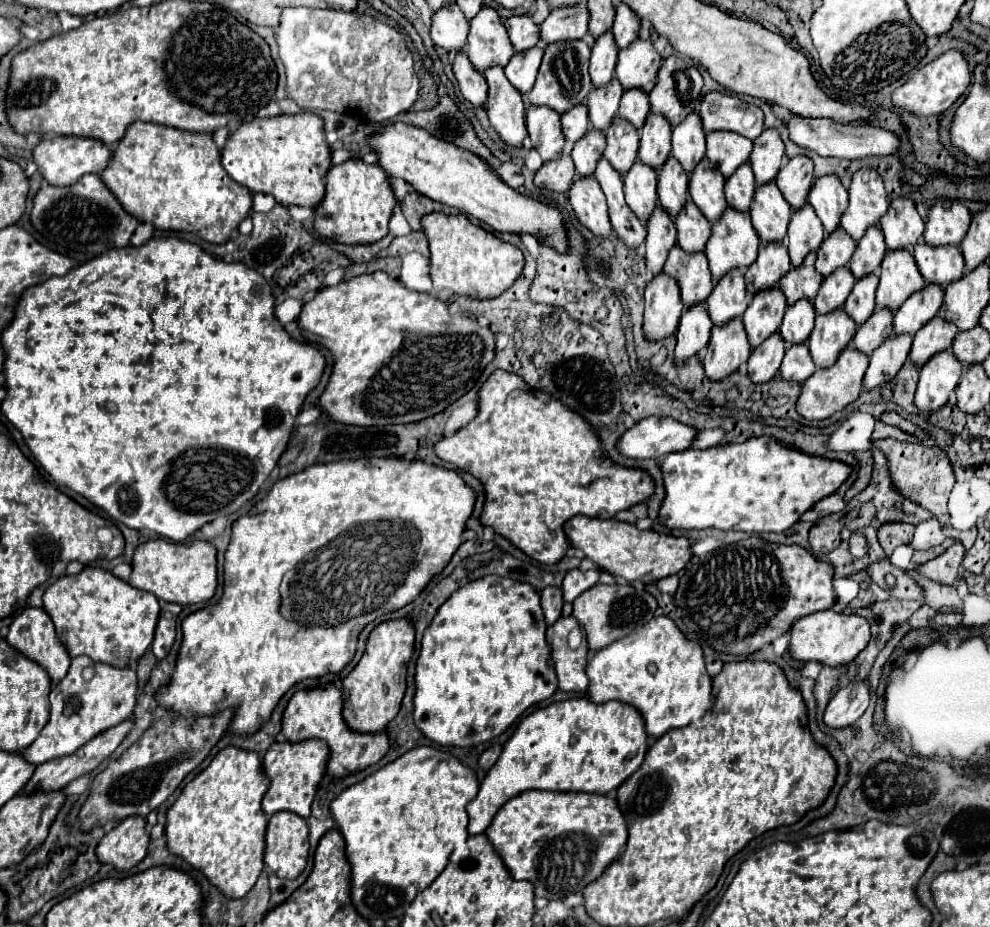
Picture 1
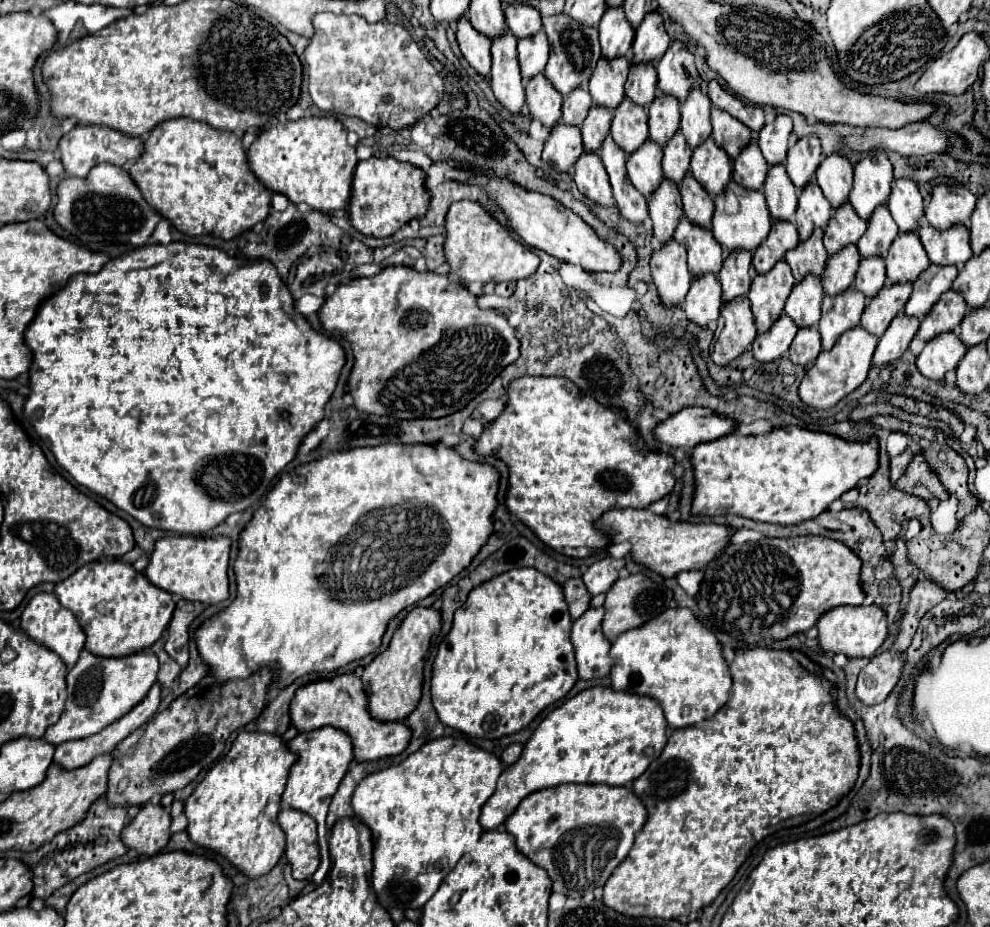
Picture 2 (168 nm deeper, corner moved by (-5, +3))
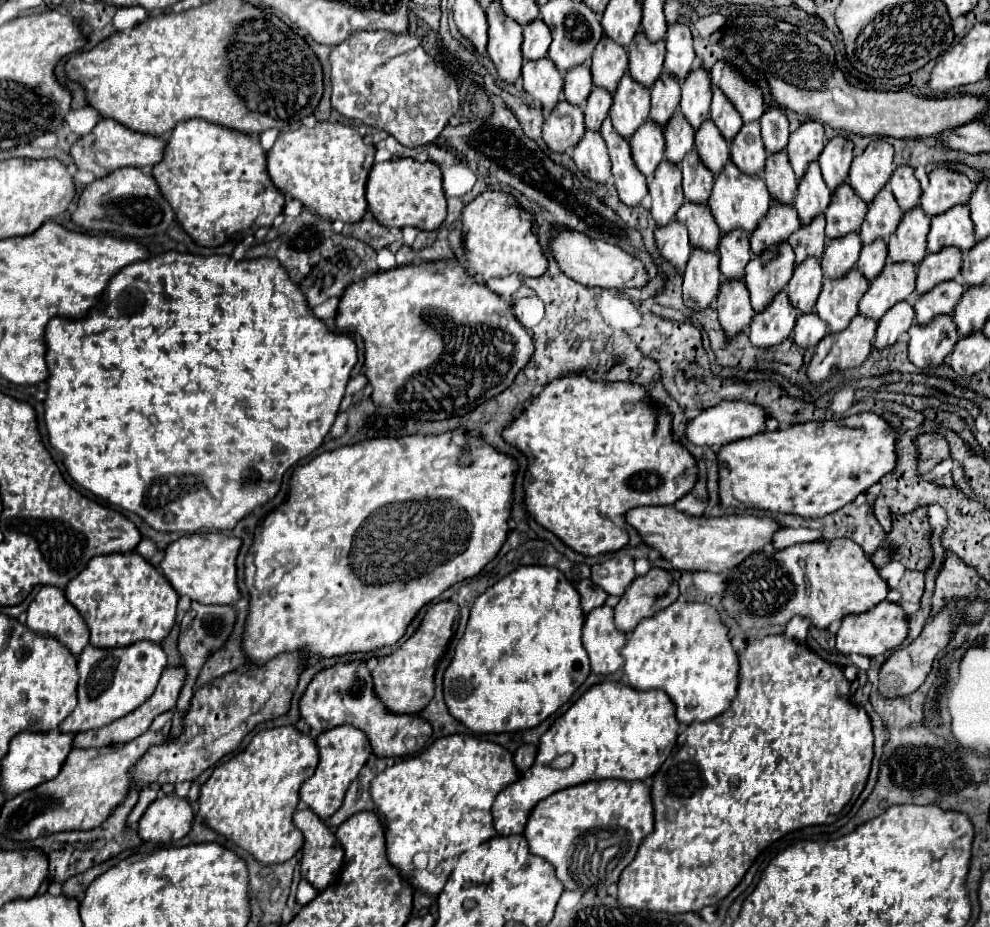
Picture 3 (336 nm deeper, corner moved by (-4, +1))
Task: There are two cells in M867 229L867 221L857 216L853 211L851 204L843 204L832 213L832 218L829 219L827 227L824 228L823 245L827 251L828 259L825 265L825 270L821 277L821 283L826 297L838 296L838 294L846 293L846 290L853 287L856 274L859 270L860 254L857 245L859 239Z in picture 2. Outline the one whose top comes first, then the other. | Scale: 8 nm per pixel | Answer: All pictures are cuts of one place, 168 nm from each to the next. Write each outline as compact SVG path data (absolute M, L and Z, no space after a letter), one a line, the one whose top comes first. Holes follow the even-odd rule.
M843 204L832 213L827 227L824 228L823 245L828 257L834 257L850 245L858 245L859 239L867 229L867 221L857 216L851 204Z
M857 245L842 249L834 257L828 257L821 283L826 297L838 296L853 287L859 270L860 254Z

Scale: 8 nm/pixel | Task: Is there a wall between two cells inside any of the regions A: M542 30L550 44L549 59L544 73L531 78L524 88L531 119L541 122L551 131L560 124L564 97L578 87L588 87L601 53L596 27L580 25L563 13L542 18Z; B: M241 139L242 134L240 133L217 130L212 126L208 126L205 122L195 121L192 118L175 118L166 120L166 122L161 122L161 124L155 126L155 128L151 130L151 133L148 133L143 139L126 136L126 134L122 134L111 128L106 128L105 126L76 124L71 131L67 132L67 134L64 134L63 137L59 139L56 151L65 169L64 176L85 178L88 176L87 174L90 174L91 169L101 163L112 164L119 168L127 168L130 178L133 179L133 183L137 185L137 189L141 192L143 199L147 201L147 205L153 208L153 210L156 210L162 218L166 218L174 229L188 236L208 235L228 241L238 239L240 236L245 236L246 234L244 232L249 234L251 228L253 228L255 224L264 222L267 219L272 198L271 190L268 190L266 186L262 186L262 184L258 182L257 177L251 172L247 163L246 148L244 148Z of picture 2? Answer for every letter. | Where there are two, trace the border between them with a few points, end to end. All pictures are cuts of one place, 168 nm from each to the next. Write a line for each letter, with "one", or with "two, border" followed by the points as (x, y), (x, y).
A: two, border (544, 73), (543, 76), (564, 96)
B: two, border (142, 139), (141, 153), (126, 167)

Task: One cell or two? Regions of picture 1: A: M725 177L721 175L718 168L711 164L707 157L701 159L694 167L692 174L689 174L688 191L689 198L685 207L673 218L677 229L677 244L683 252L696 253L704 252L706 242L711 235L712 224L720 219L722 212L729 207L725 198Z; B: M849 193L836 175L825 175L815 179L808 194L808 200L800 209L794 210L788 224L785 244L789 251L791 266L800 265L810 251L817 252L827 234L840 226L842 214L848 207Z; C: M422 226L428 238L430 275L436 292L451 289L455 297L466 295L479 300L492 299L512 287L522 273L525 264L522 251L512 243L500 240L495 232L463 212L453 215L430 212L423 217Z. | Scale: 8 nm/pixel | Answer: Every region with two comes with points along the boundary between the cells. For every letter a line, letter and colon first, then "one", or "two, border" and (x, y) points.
A: two, border (689, 198), (699, 211), (711, 224)
B: two, border (807, 201), (819, 218), (826, 234)
C: one

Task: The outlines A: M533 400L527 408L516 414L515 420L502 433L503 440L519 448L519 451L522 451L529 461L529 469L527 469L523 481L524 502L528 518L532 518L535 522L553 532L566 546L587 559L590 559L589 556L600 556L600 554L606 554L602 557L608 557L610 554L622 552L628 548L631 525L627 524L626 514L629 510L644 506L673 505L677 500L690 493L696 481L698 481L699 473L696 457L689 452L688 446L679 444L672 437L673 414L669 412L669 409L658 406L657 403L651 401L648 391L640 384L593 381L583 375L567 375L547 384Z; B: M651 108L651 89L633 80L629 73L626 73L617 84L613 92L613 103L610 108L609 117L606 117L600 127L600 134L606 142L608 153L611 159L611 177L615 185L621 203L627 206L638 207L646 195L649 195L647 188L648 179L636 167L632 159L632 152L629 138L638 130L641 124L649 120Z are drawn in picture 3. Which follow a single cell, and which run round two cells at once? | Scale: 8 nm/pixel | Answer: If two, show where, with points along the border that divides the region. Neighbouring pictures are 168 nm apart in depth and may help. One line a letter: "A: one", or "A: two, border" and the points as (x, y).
A: one
B: two, border (610, 116), (613, 127), (623, 137), (628, 139)

